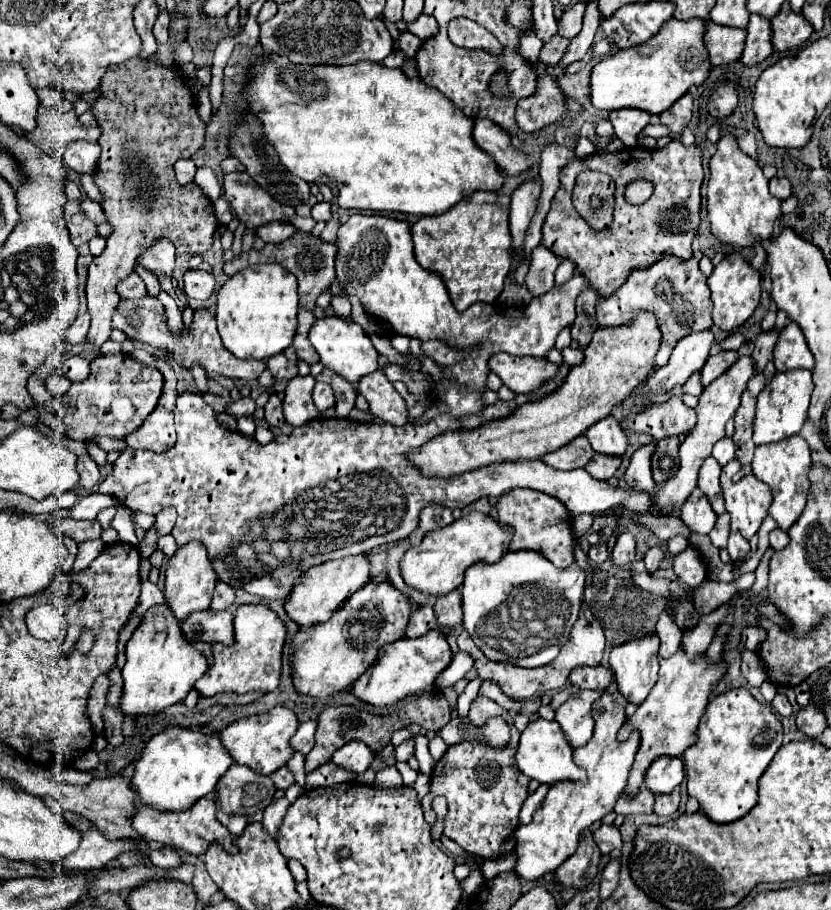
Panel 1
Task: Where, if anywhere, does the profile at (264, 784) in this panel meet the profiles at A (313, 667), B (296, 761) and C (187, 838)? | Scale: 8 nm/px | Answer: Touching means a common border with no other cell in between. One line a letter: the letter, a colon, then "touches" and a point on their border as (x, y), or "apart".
A: apart
B: apart
C: touches (216, 802)

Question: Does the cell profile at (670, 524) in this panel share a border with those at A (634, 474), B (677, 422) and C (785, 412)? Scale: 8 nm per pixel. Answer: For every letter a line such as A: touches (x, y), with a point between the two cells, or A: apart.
A: apart
B: apart
C: apart

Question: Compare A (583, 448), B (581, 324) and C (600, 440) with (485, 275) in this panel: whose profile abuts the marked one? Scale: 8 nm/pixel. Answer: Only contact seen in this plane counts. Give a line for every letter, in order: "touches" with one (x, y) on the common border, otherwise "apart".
A: apart
B: apart
C: apart

